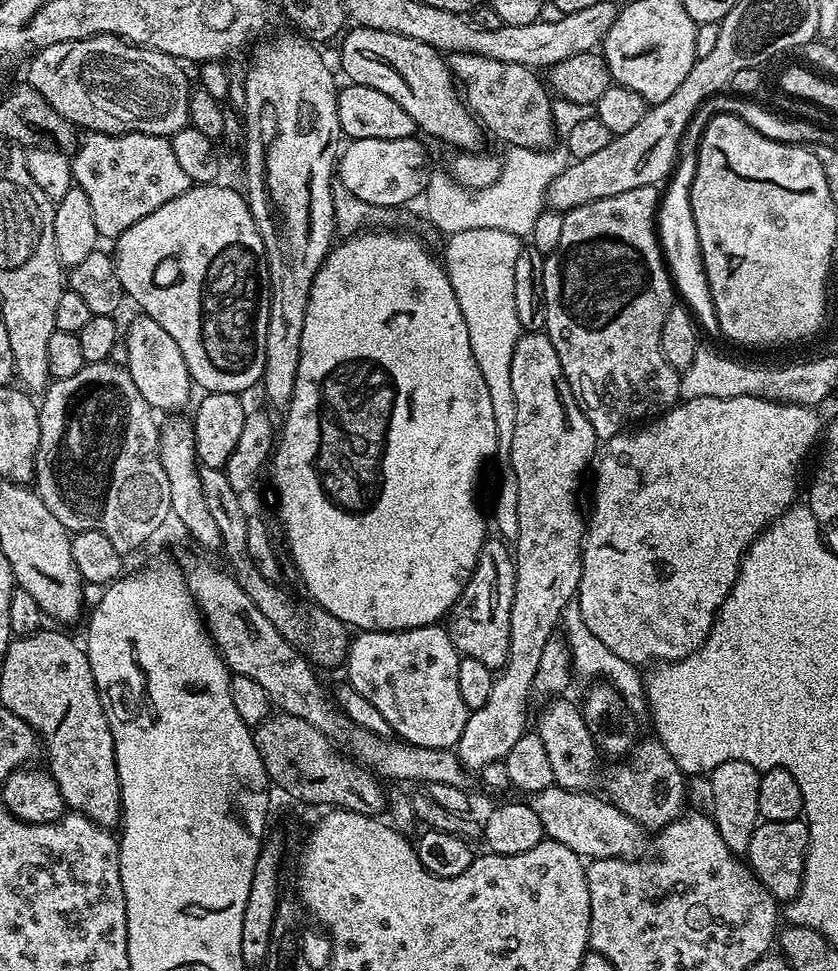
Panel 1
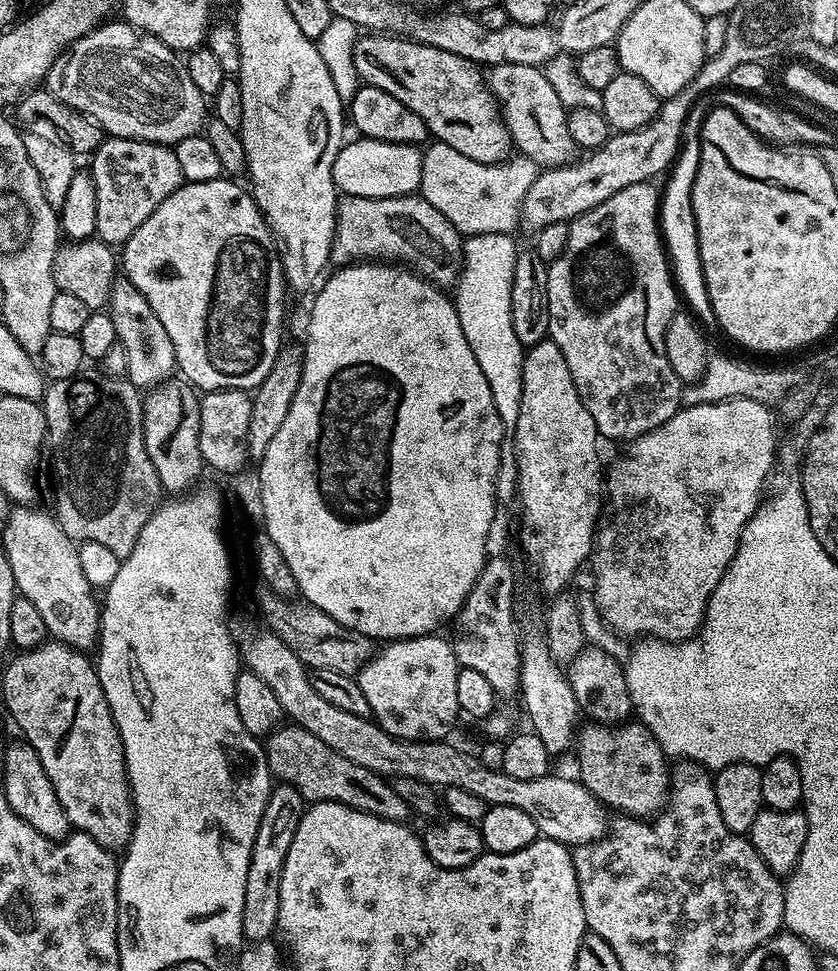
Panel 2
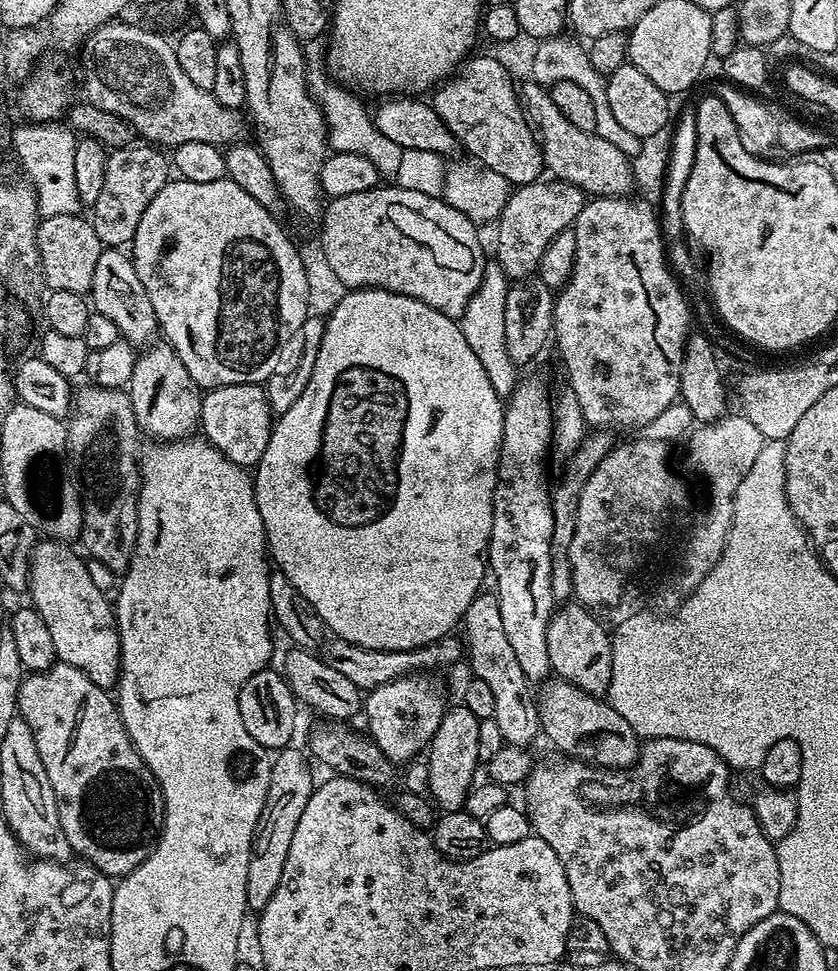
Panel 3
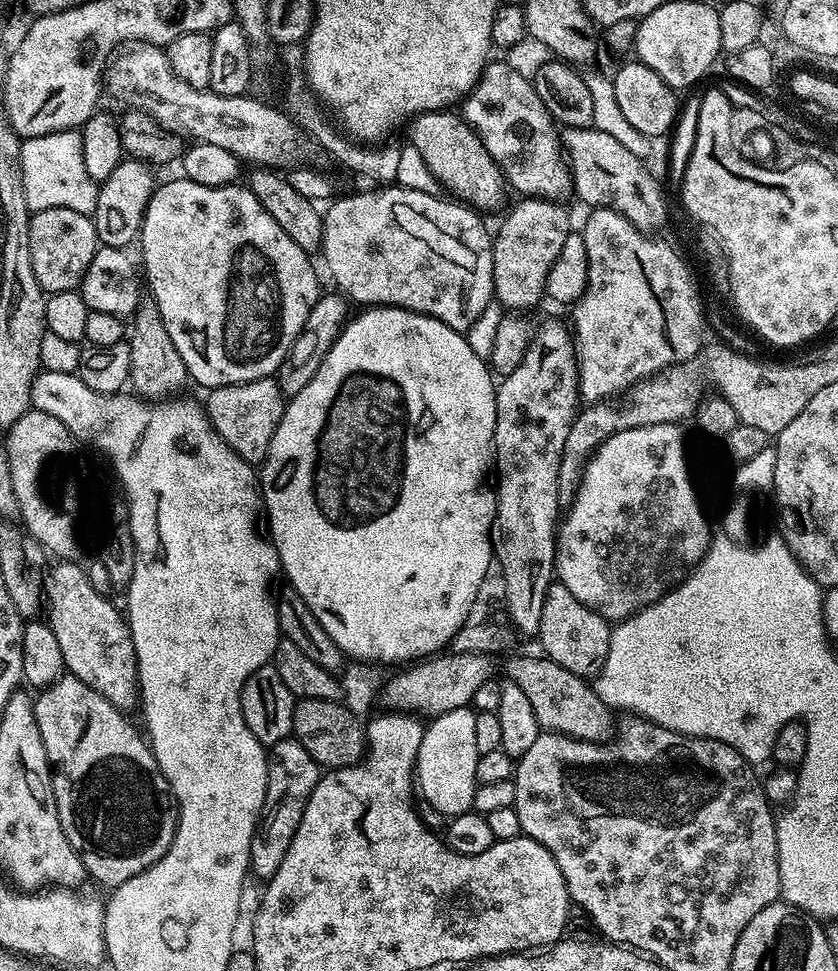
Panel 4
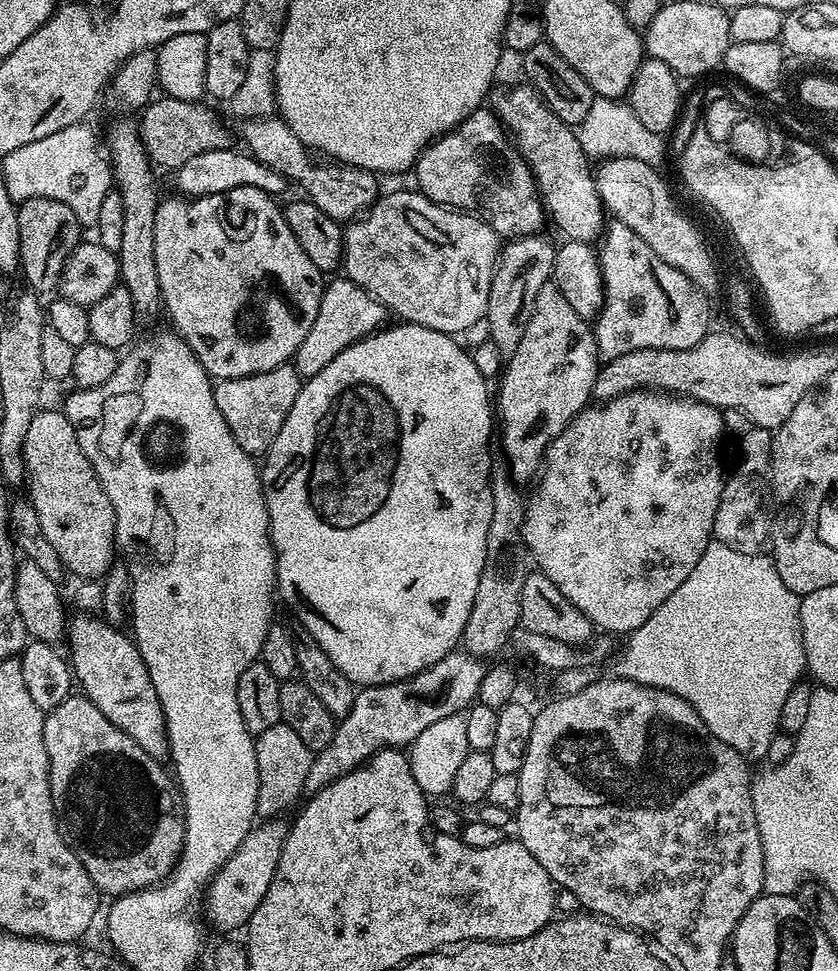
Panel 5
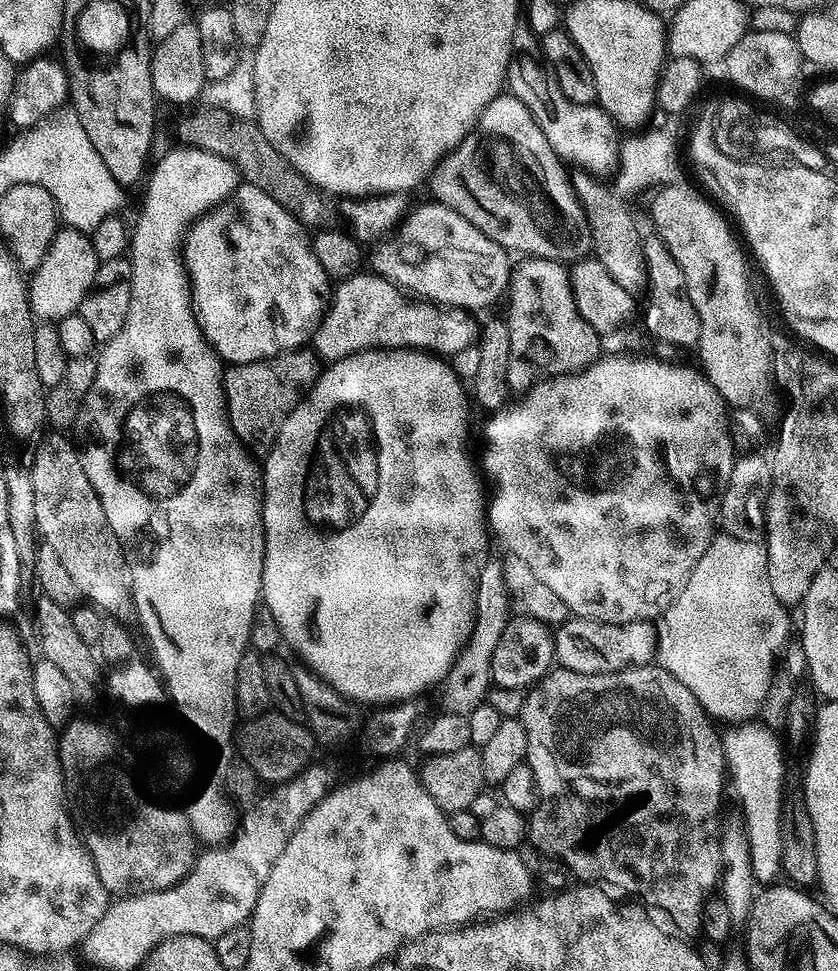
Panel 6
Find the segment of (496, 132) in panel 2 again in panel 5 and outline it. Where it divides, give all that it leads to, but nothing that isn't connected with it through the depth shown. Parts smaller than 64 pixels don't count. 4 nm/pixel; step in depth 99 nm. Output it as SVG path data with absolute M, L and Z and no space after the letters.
M521 82L498 92L491 97L491 107L500 117L521 158L531 168L551 223L553 220L569 240L581 240L587 244L599 241L606 227L604 203L596 189L593 169L588 169L590 158L582 150L576 132L562 123L549 110L540 93L527 83Z

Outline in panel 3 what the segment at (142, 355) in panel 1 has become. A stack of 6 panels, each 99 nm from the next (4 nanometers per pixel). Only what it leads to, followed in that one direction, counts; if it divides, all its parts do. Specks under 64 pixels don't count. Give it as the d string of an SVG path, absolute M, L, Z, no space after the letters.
M108 246L101 251L98 266L94 266L90 304L95 311L106 314L106 318L110 318L114 326L118 326L121 337L133 348L143 349L157 339L158 325L154 306L150 306L150 294L146 294L146 286L138 282L138 274L132 265L132 257L127 251L116 246Z

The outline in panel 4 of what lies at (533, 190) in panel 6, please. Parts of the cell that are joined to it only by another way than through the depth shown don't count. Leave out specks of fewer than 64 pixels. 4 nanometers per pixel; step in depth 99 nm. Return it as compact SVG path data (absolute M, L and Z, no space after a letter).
M452 110L421 112L411 121L407 139L422 154L430 174L444 192L453 192L448 194L476 210L496 208L504 200L504 188L506 192L504 173L500 171L500 166L494 162L486 146L482 146L480 135L454 113Z

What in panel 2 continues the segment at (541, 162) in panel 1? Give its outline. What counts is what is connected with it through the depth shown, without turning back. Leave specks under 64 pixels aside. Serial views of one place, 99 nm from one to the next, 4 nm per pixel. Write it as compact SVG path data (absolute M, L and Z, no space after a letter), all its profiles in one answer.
M433 141L428 150L423 151L421 182L419 193L424 200L430 202L440 214L443 215L462 236L477 236L484 233L511 233L519 221L521 202L528 192L531 184L538 175L536 165L532 160L512 158L502 164L478 163L467 158L452 146L440 141Z

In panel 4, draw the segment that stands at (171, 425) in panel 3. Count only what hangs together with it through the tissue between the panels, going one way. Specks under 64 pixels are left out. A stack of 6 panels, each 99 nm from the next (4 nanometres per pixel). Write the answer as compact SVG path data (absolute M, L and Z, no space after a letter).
M151 298L141 299L136 311L132 313L126 343L130 346L130 384L131 387L136 387L137 389L133 389L143 397L165 397L162 395L180 387L184 380L189 379L186 366L182 362L182 354L178 354L174 342L170 342L166 322L162 322L162 314L158 314L158 306Z

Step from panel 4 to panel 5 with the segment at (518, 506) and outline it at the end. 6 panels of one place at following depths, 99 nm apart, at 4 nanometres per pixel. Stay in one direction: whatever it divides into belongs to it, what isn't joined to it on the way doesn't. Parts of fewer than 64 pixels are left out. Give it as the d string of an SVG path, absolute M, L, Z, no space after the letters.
M549 282L542 286L534 298L532 314L526 322L525 333L518 343L517 350L507 357L506 367L499 377L500 402L498 398L498 444L508 460L512 479L535 481L539 477L543 466L544 456L552 441L562 434L564 427L589 407L595 390L595 380L602 367L602 357L596 345L596 333L593 325L584 320L569 306L566 298L556 289L556 285Z

